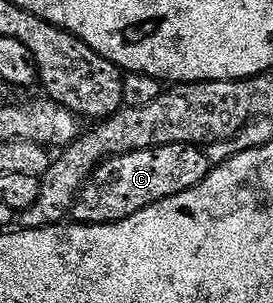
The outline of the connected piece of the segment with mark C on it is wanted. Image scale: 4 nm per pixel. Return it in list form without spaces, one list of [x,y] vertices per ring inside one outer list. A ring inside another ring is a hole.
[[[191,143],[153,147],[129,155],[117,155],[107,160],[92,173],[76,202],[72,204],[71,218],[78,223],[121,223],[155,203],[178,193],[193,191],[208,176],[210,162],[205,152]]]

